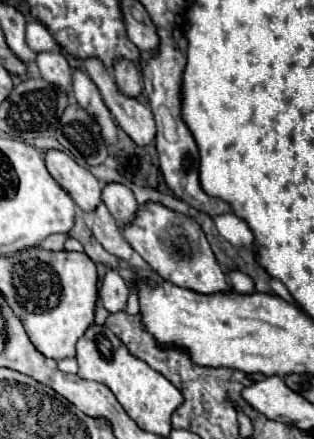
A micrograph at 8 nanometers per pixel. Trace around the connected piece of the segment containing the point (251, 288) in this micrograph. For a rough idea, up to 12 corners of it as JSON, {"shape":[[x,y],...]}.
{"shape":[[229,271],[235,293],[255,293],[255,283],[243,271]]}

